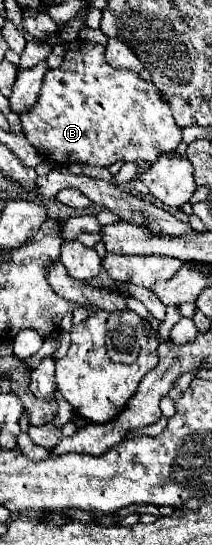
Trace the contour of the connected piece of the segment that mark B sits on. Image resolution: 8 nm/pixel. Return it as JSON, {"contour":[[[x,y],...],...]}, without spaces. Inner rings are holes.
{"contour":[[[71,41],[67,45],[63,65],[45,73],[39,99],[33,109],[21,113],[21,125],[27,141],[45,155],[49,163],[59,165],[87,163],[109,167],[115,161],[153,163],[157,153],[175,151],[181,143],[181,131],[171,115],[171,105],[165,101],[161,91],[153,81],[143,81],[131,69],[113,69],[105,61],[105,45],[101,43],[81,45],[79,41]]]}

